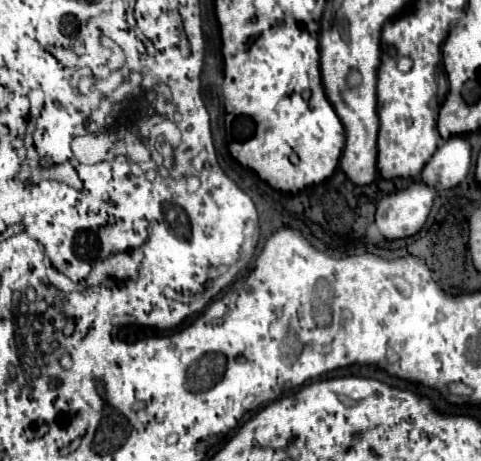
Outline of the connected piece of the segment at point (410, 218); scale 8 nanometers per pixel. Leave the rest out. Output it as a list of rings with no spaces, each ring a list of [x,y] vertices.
[[[415,181],[407,189],[391,193],[379,201],[375,225],[385,239],[411,237],[425,225],[431,205],[433,189]]]

